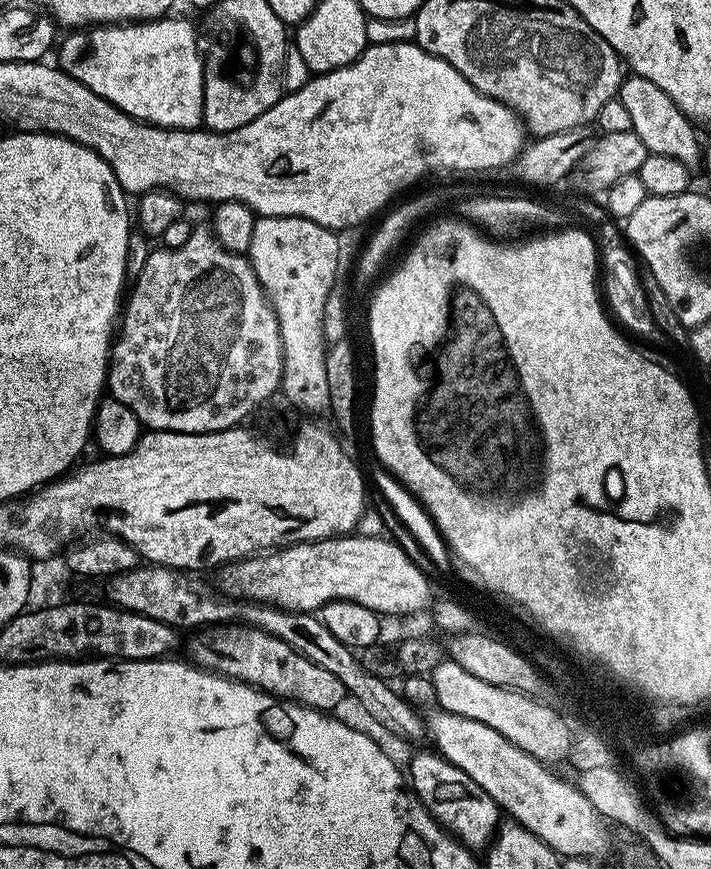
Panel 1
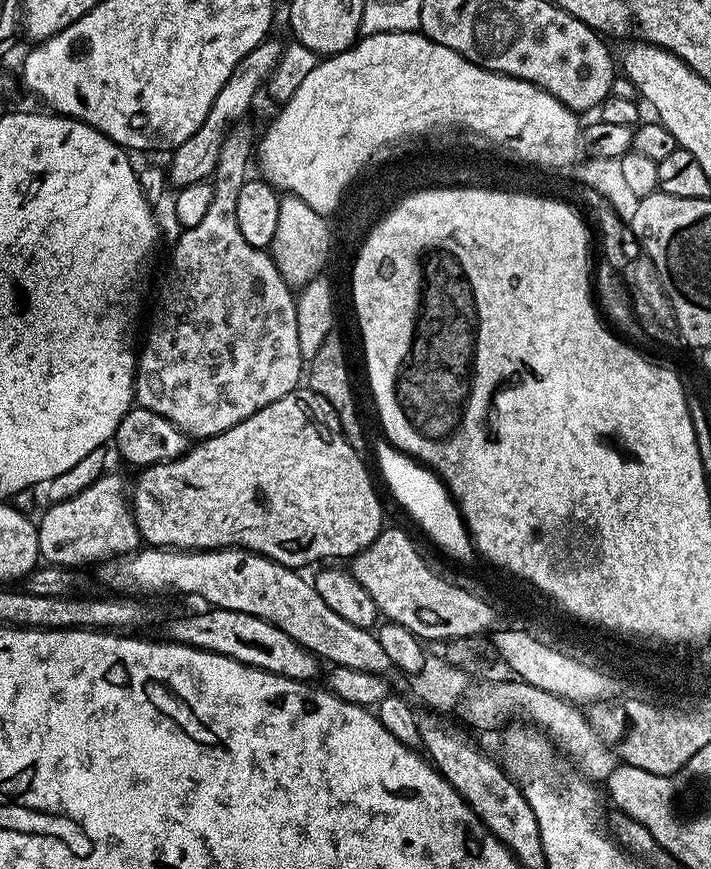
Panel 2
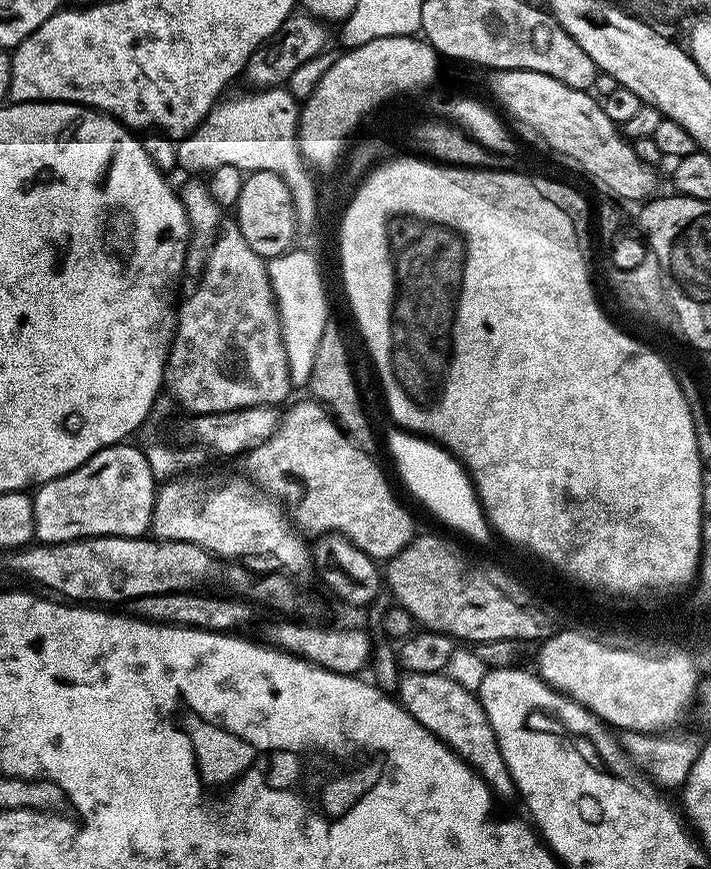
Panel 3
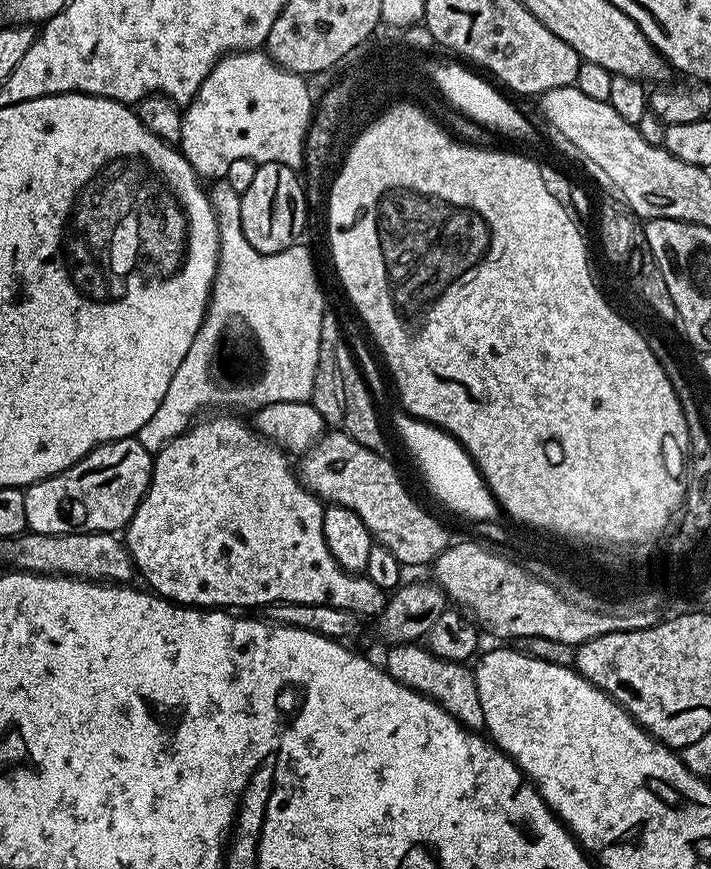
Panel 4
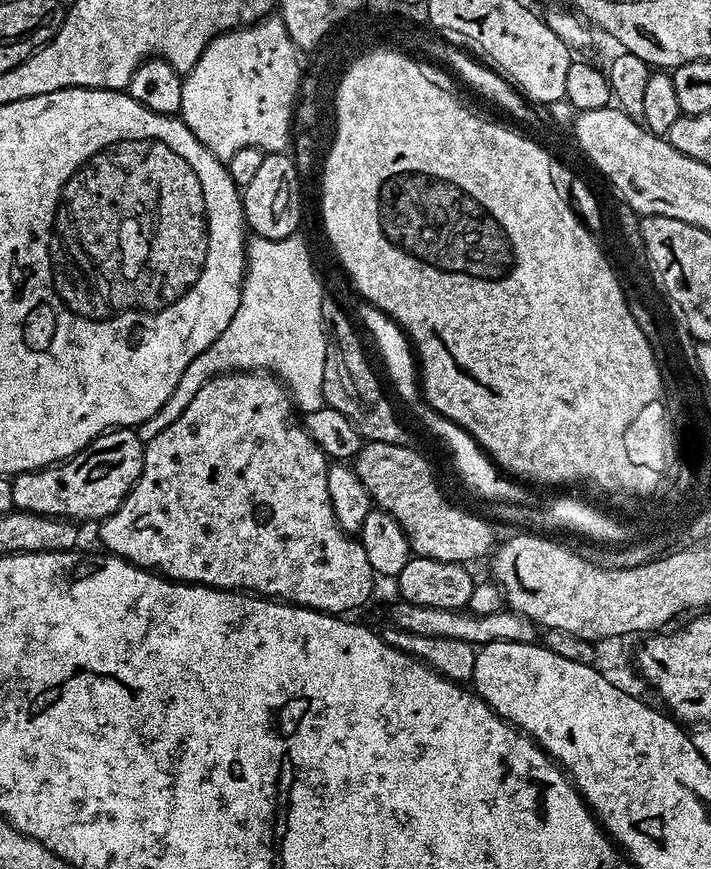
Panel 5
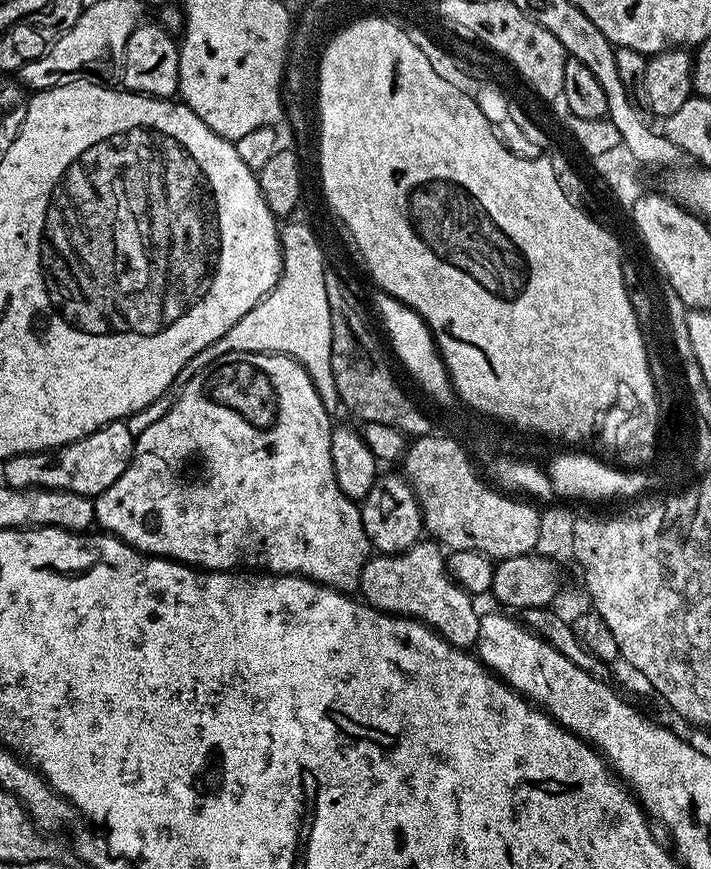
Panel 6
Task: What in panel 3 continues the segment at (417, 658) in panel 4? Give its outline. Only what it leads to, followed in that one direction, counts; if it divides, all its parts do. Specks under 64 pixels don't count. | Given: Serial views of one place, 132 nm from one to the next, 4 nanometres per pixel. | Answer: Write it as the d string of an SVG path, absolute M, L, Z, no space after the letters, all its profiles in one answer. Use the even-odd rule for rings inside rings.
M404 672L400 678L398 699L414 719L430 730L430 734L450 746L450 750L457 752L487 782L493 797L517 795L516 783L508 773L506 758L502 758L502 750L494 738L494 726L490 726L490 718L486 718L486 710L473 689L471 692L466 685L451 680L444 672Z

